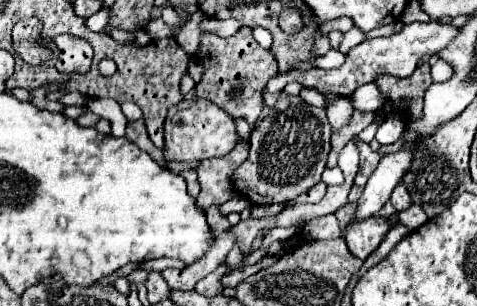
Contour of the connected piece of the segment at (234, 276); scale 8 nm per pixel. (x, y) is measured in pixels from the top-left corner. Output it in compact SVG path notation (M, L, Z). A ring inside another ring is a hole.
M269 256L269 258L265 258L263 262L259 262L259 264L255 264L255 266L245 266L245 268L241 268L241 270L231 270L227 276L223 276L223 286L235 288L235 286L237 286L239 282L243 282L247 276L251 276L251 274L255 274L255 272L271 266L273 262L277 262L277 258Z

